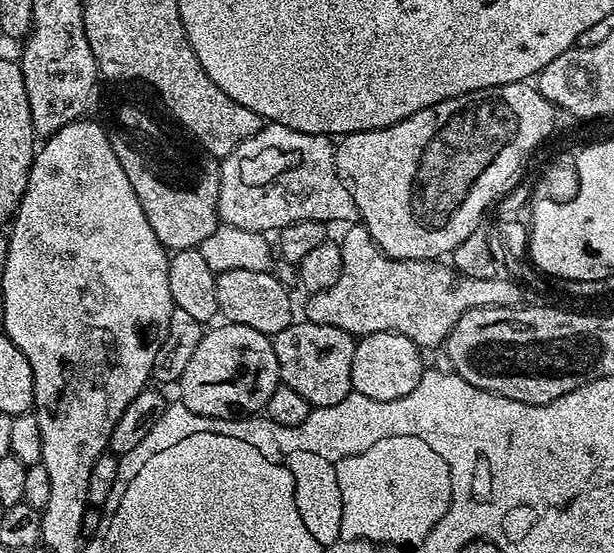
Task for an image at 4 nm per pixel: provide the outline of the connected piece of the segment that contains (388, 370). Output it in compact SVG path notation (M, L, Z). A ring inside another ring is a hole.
M381 331L360 337L356 340L353 351L352 390L374 401L401 399L409 395L409 391L413 391L417 383L421 383L425 368L422 355L424 356L420 346L415 345L413 339L405 339L405 335Z

